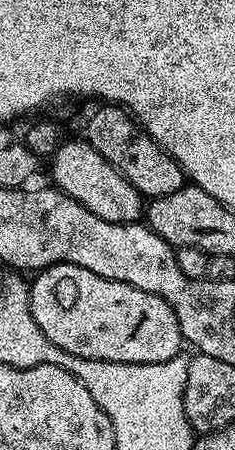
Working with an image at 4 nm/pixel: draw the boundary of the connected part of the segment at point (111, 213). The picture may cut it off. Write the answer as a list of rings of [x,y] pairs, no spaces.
[[[63,138],[53,155],[49,156],[50,175],[53,186],[64,192],[72,201],[80,201],[88,213],[96,213],[100,221],[112,221],[113,223],[136,223],[144,215],[144,196],[132,185],[132,181],[124,178],[117,169],[92,145],[87,143],[85,138],[70,139]]]

